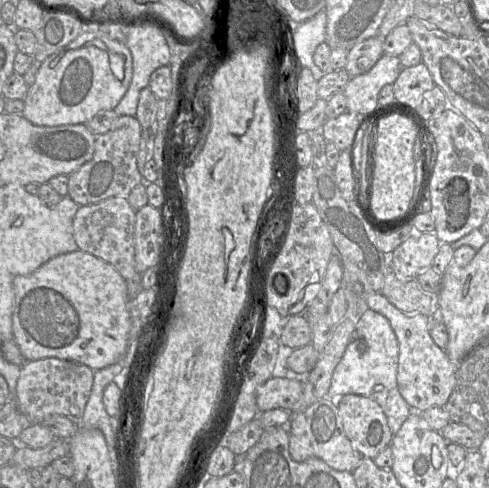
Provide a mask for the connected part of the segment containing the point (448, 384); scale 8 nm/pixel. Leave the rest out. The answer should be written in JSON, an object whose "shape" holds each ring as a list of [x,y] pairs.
{"shape":[[[381,292],[366,296],[366,303],[372,309],[388,319],[399,343],[397,369],[397,385],[401,396],[411,406],[411,413],[422,413],[431,407],[444,407],[456,384],[458,364],[450,360],[445,350],[433,341],[427,326],[427,316],[424,314],[407,314],[396,308]]]}

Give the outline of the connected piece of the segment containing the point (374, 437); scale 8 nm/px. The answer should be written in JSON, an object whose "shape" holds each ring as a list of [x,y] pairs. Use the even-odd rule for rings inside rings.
{"shape":[[[346,394],[340,399],[338,410],[347,438],[362,457],[374,459],[391,444],[393,434],[387,417],[374,400]]]}

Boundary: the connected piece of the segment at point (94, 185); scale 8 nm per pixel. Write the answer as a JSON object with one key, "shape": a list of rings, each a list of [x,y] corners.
{"shape":[[[119,116],[110,130],[97,135],[92,159],[69,175],[68,196],[80,206],[98,203],[110,197],[127,198],[134,187],[143,182],[137,167],[137,156],[141,148],[142,127],[136,116]]]}

